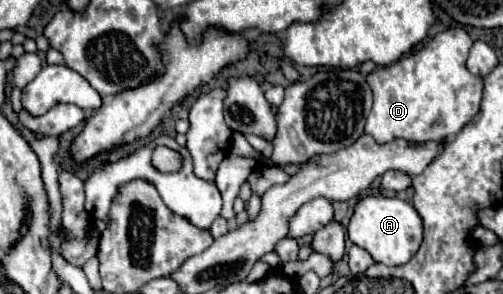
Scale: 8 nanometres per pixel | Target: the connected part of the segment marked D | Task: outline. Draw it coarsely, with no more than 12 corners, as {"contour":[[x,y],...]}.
{"contour":[[449,28],[367,76],[377,144],[447,140],[479,112]]}

